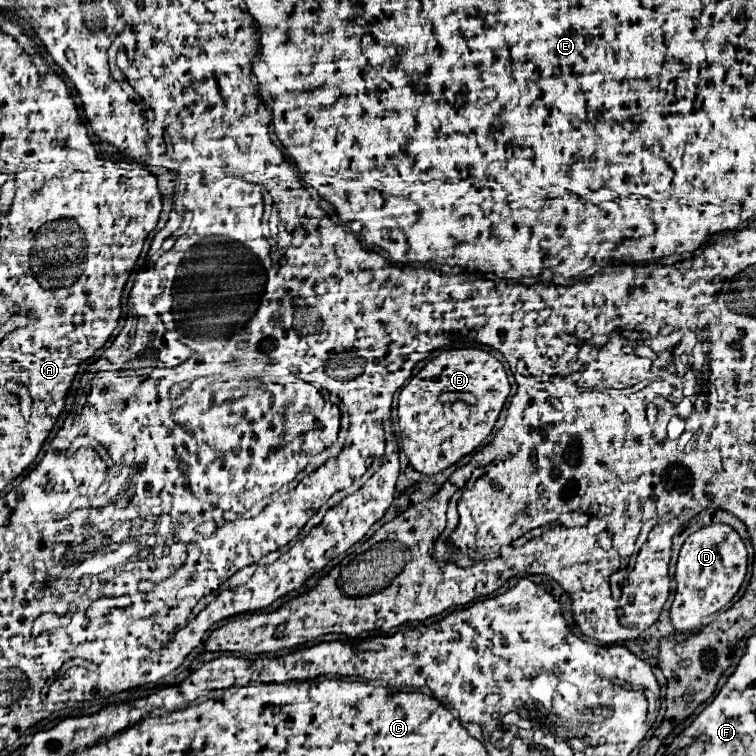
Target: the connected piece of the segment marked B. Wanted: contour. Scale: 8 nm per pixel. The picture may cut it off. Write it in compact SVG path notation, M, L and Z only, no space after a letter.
M482 348L442 350L436 358L432 358L416 376L408 380L408 384L402 388L398 396L402 448L414 470L432 476L456 464L466 454L474 452L492 432L500 416L500 410L506 404L508 394L510 394L510 382L504 366L490 352Z

